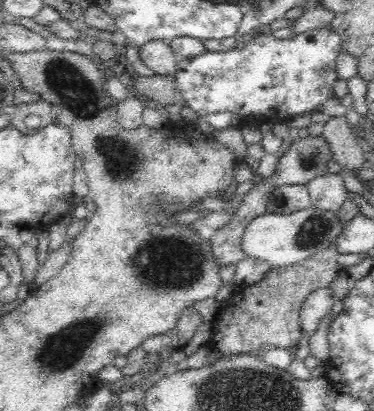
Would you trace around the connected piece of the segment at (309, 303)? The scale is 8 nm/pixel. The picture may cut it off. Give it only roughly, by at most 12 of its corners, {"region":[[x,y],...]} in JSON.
{"region":[[330,287],[311,292],[300,310],[305,337],[332,310]]}

